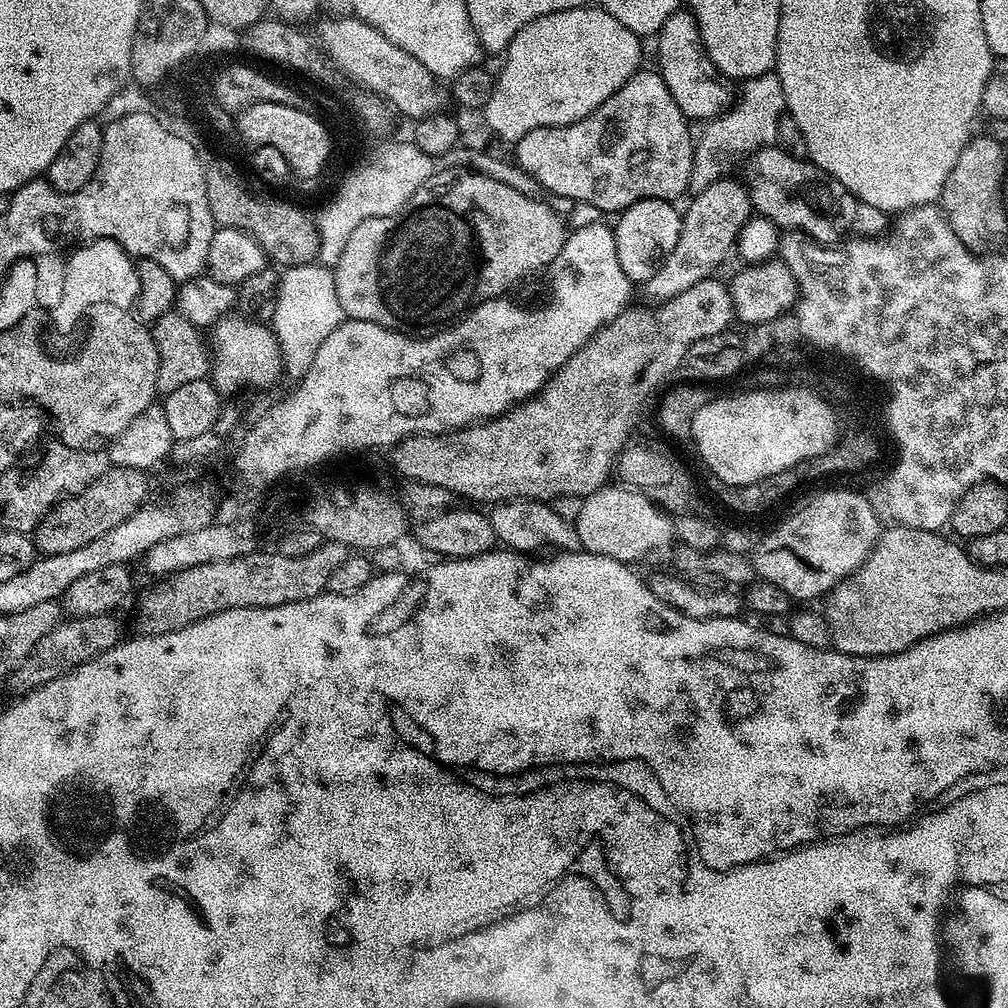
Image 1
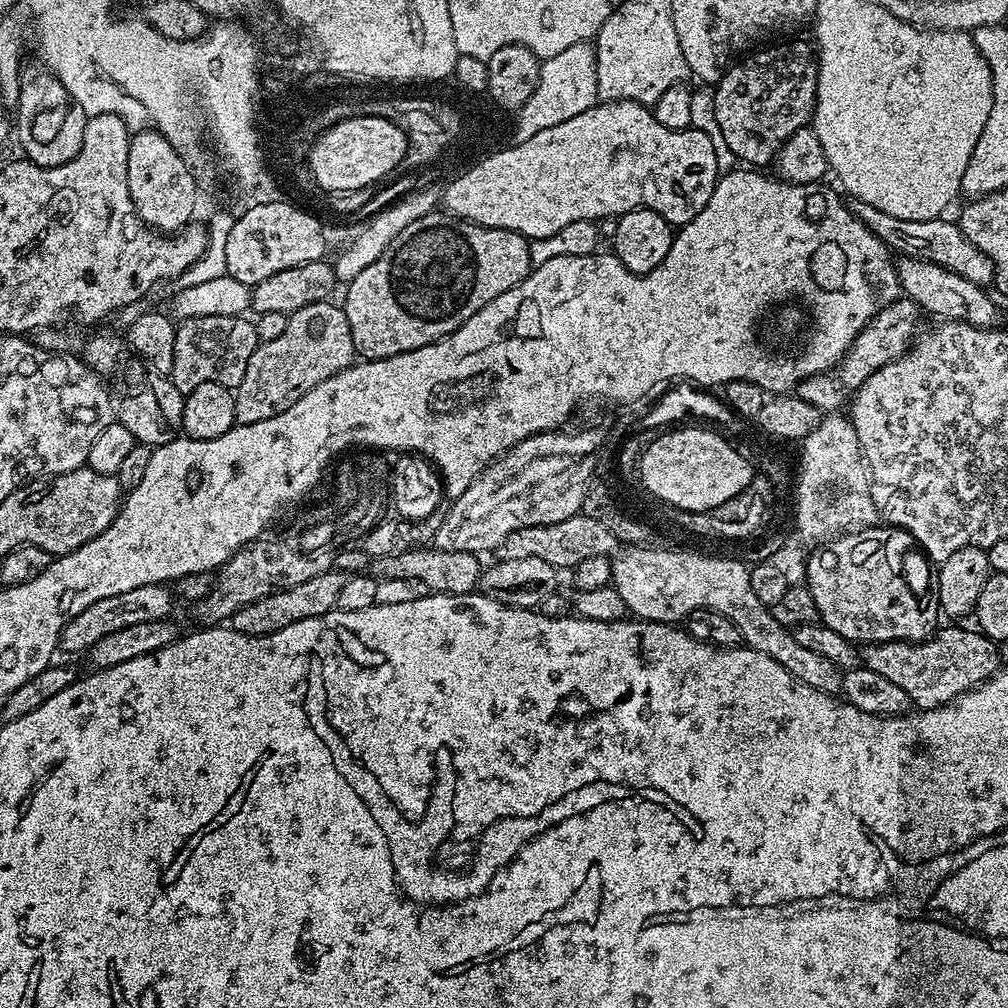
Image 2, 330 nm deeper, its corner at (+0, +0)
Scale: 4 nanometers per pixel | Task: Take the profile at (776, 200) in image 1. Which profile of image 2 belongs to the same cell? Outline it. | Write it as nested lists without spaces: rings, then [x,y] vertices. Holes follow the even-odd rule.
[[[904,258],[896,264],[903,295],[913,300],[925,313],[940,316],[941,321],[961,320],[975,328],[995,328],[1001,323],[996,304],[985,289],[970,282],[962,274],[950,272],[932,261]]]

